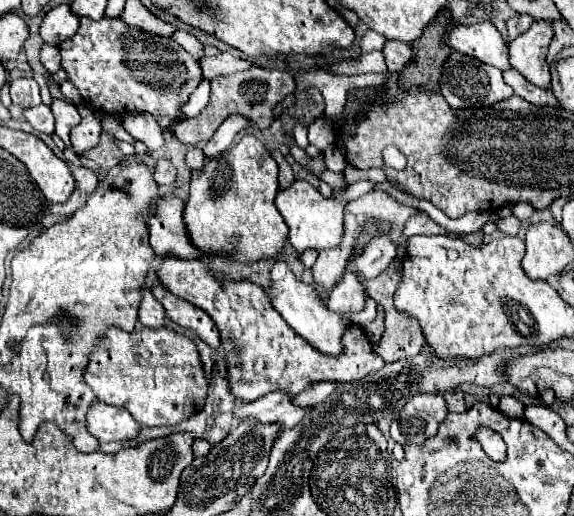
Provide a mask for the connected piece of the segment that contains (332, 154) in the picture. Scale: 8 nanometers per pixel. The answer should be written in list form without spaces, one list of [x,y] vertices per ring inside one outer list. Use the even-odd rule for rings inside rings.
[[[333,145],[325,151],[325,163],[327,163],[329,171],[343,171],[347,165],[343,159],[343,153],[337,151],[337,147],[333,147]]]

